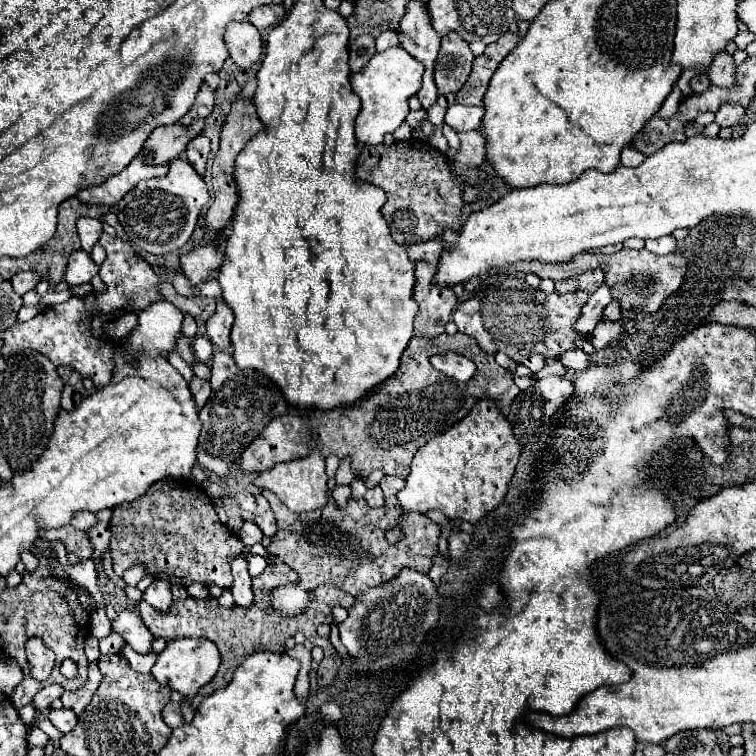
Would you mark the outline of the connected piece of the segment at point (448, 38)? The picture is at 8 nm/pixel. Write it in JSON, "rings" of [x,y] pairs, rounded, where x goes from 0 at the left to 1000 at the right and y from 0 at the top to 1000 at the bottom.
{"rings":[[[593,42],[585,50],[585,63],[574,85],[574,108],[579,124],[606,122],[622,101],[627,71],[619,56],[606,42]]]}

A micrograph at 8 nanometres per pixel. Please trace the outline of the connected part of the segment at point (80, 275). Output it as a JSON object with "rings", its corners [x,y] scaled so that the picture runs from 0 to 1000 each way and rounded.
{"rings":[[[101,331],[90,341],[90,354],[87,354],[85,368],[87,368],[90,378],[103,378],[103,376],[119,373],[119,368],[124,362],[130,362],[130,357],[132,357],[132,352],[119,341],[116,333]]]}

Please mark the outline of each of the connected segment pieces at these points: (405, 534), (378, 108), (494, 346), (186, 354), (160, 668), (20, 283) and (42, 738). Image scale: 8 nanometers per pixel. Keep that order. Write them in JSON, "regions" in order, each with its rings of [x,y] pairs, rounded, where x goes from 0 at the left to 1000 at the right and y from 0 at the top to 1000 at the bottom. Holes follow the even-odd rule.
{"regions":[[[[347,648],[347,653],[357,664],[368,690],[368,701],[352,730],[378,743],[397,765],[397,772],[362,780],[360,799],[370,815],[394,812],[410,794],[407,783],[431,770],[474,788],[489,775],[519,767],[534,749],[566,759],[571,738],[579,730],[582,698],[556,677],[534,677],[529,669],[489,672],[481,659],[463,659],[455,672],[447,672],[439,651],[434,651],[434,667],[429,672],[392,680],[384,677],[357,648]],[[516,701],[529,701],[532,714],[524,720],[513,717],[511,706]]],[[[513,63],[489,77],[489,82],[466,101],[466,119],[476,127],[479,143],[471,159],[471,183],[476,190],[505,190],[508,177],[521,175],[542,151],[540,130],[553,124],[561,98],[561,85],[542,74],[534,63]]],[[[672,365],[614,397],[601,413],[601,429],[606,431],[606,439],[630,447],[643,466],[667,466],[680,479],[688,479],[704,466],[717,468],[720,474],[738,474],[743,466],[762,460],[759,450],[767,444],[757,439],[757,429],[762,429],[778,392],[778,386],[720,389],[712,381],[698,378],[690,368]]],[[[235,444],[235,447],[233,447],[233,466],[246,476],[249,484],[254,484],[254,481],[259,479],[257,466],[254,466],[254,460],[251,460],[251,450],[249,450],[246,444]]],[[[235,844],[235,847],[228,847],[222,849],[222,854],[209,865],[209,873],[206,878],[201,881],[201,894],[222,907],[225,913],[233,913],[238,915],[246,926],[241,926],[241,950],[243,950],[243,958],[251,958],[254,950],[257,950],[257,937],[251,934],[254,923],[259,921],[259,915],[275,905],[286,886],[291,881],[291,862],[286,857],[283,849],[272,847],[272,844]]],[[[37,357],[37,360],[24,360],[13,373],[19,378],[19,386],[32,392],[37,384],[42,384],[53,373],[53,368],[56,365],[48,357]]],[[[40,960],[37,984],[40,984],[40,987],[53,987],[53,989],[58,989],[58,987],[63,984],[63,974],[61,974],[61,971],[58,971],[53,963],[48,963],[48,960]]]]}

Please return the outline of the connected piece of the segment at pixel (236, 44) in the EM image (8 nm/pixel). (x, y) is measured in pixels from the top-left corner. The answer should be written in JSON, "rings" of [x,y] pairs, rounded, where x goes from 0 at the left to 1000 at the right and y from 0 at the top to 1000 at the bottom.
{"rings":[[[307,29],[296,42],[296,56],[302,61],[304,77],[320,93],[328,93],[347,74],[344,42],[328,29]]]}

